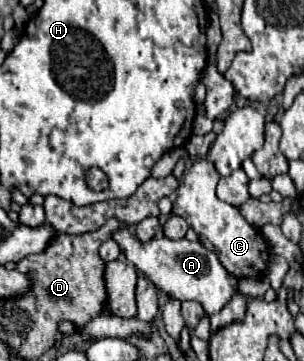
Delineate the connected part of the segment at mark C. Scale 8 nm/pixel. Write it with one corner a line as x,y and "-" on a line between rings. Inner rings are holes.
194,160
192,166
186,168
178,190
170,196
172,200
172,214
186,218
192,230
198,234
202,246
216,252
222,266
236,274
238,278
256,278
266,274
266,266
270,260
270,252
266,240
262,238
260,230
250,226
244,216
238,212
236,206
230,206
216,196
216,184
220,174
216,172
210,160

